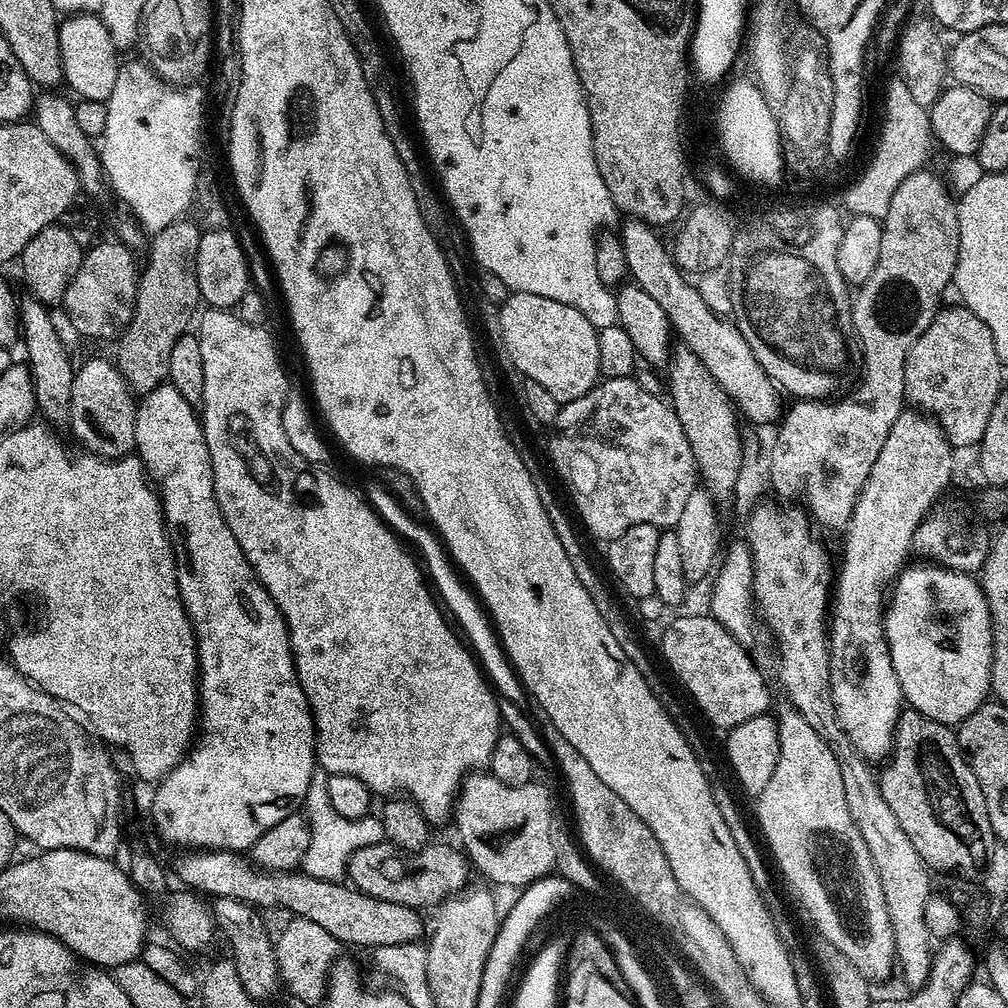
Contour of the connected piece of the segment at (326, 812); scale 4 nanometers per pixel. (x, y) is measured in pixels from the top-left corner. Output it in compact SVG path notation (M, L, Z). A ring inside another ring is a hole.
M323 770L313 772L310 786L302 797L309 830L309 842L304 854L302 871L306 876L339 881L345 875L348 860L354 854L354 850L362 850L362 846L381 843L384 840L384 831L379 815L367 814L350 818L338 814L327 797L328 778L329 773Z

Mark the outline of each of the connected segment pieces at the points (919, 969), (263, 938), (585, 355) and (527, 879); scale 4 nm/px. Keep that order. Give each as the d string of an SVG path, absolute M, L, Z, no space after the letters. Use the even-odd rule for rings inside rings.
M844 731L840 733L840 744L832 744L832 740L824 740L830 750L834 752L834 758L838 761L839 773L842 776L842 788L846 795L846 806L849 807L850 818L858 828L858 832L866 841L866 848L874 861L878 872L879 882L882 885L882 894L885 895L887 913L890 915L891 929L894 930L894 944L898 976L910 990L922 988L929 978L932 969L932 957L934 955L934 941L925 922L926 902L932 895L930 889L930 870L917 850L910 843L905 830L898 823L894 812L886 805L882 797L877 773L872 772L871 763L850 742L850 738Z
M215 897L210 904L212 919L219 935L228 938L228 946L232 953L230 958L238 970L239 981L243 988L255 1000L264 1002L274 994L274 987L279 987L279 972L273 937L268 936L263 916L251 904L238 899Z
M512 292L505 298L500 310L500 336L506 354L515 371L523 379L533 379L550 390L559 405L569 404L574 398L582 398L601 379L600 355L598 354L598 330L574 306L566 306L554 298L542 294Z
M473 770L456 793L454 821L471 867L496 884L520 890L553 871L557 851L550 838L553 811L551 794L537 782L508 786L487 771Z

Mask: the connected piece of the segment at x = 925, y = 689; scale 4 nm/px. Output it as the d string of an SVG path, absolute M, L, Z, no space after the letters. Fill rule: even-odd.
M916 562L911 566L905 567L900 575L896 577L890 588L890 595L886 600L884 609L884 636L888 639L888 653L894 662L894 674L898 674L900 689L904 695L905 701L917 712L926 714L938 722L949 726L958 726L974 710L978 710L980 705L989 699L990 689L992 687L992 623L990 622L990 610L984 597L984 592L980 588L979 579L975 575L967 572L955 572L945 568L935 562Z

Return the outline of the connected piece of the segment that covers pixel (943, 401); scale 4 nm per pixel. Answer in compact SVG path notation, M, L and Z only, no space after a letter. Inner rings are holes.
M941 307L906 358L904 395L909 405L937 420L953 449L975 449L1005 387L1005 365L994 350L990 326L969 308ZM1004 384L1004 385L1003 385Z

